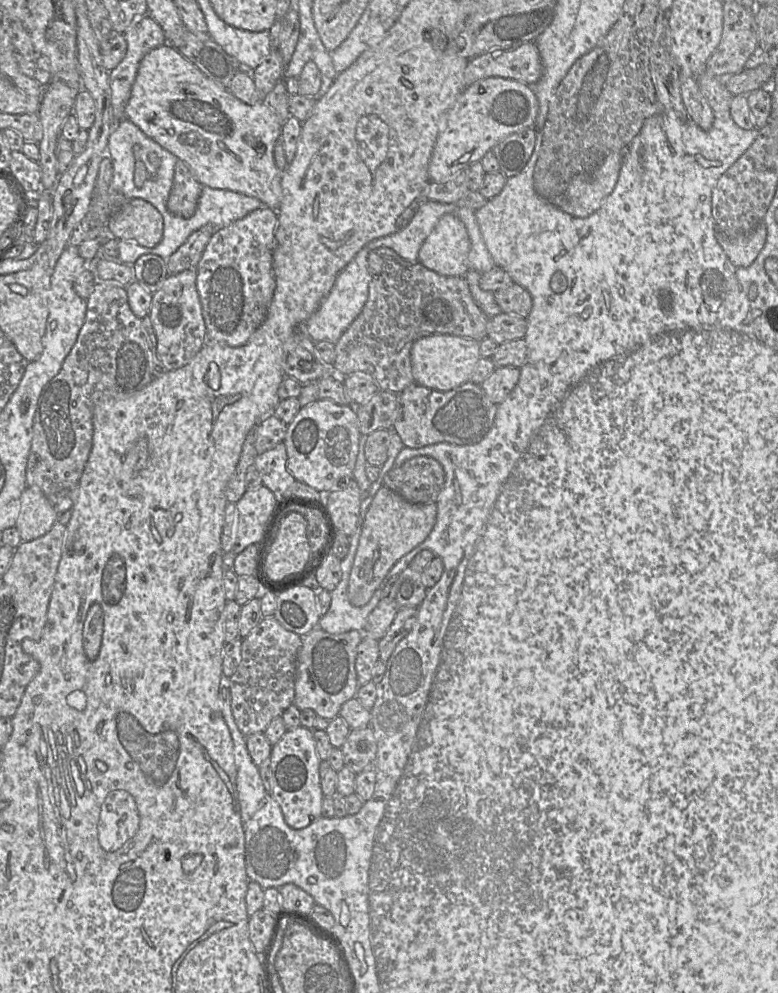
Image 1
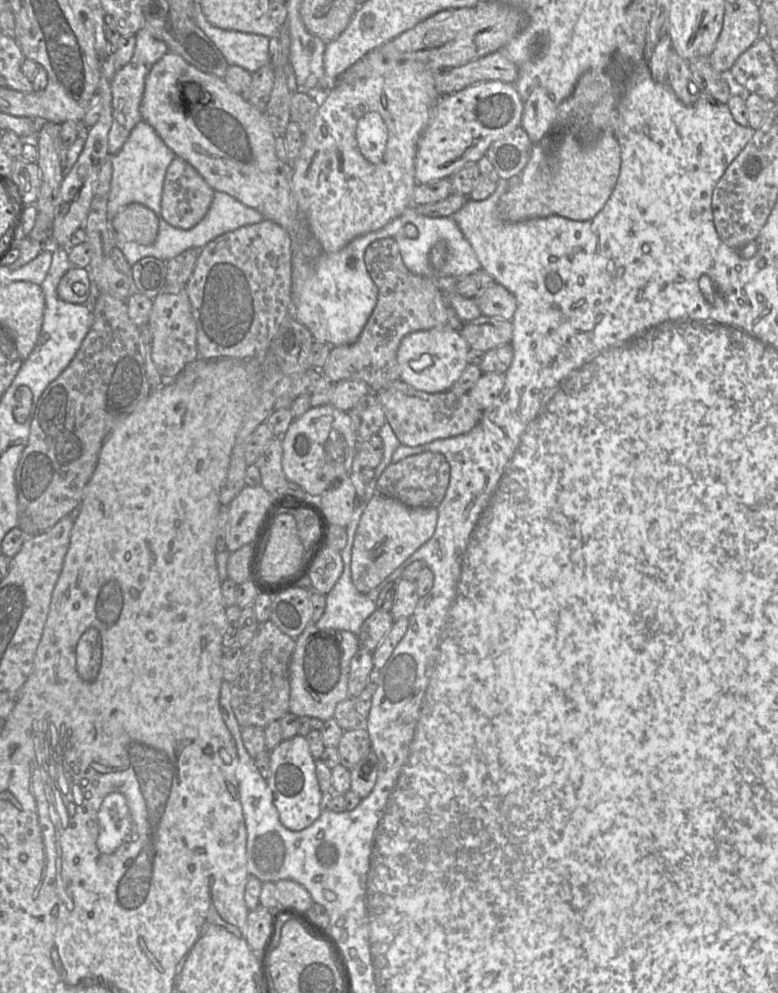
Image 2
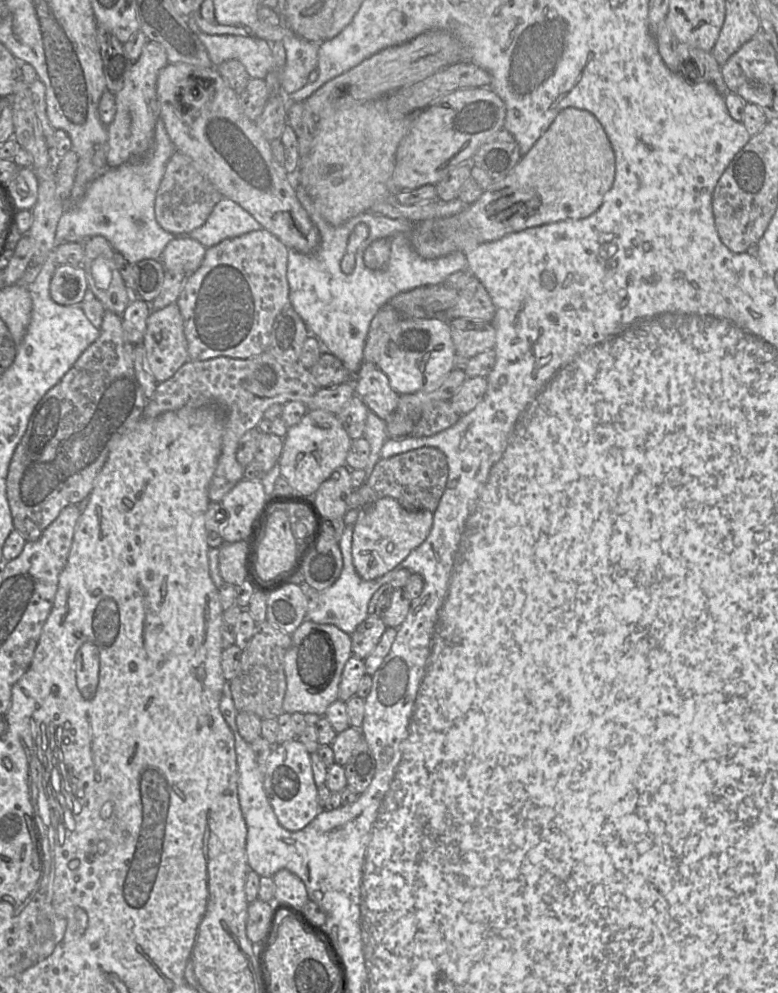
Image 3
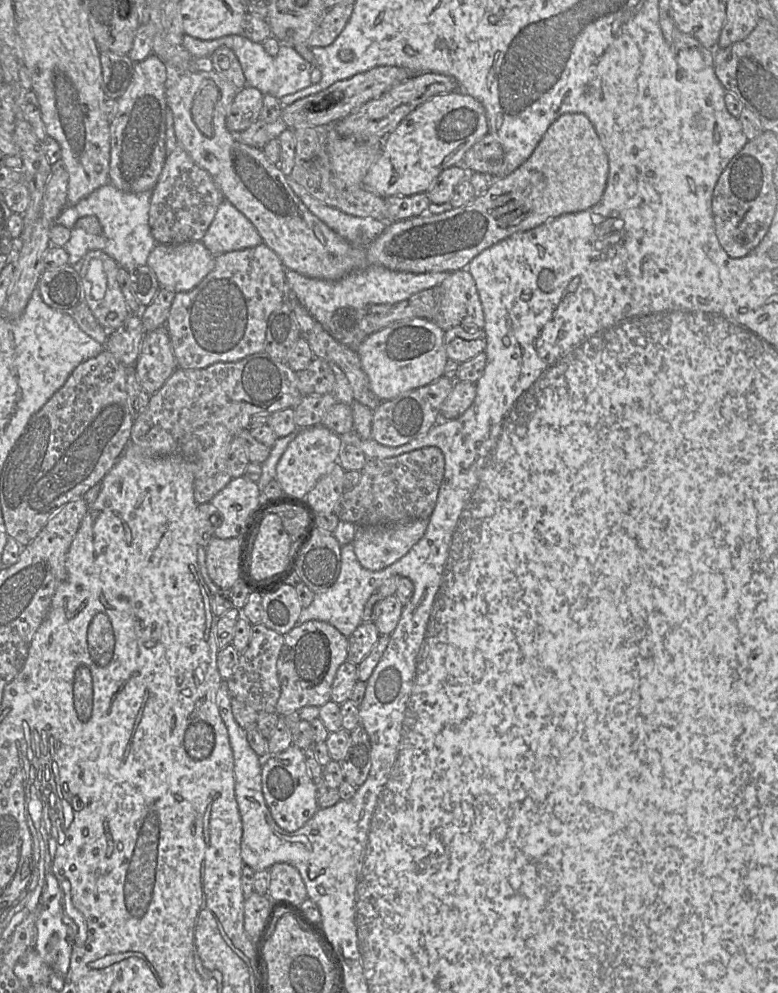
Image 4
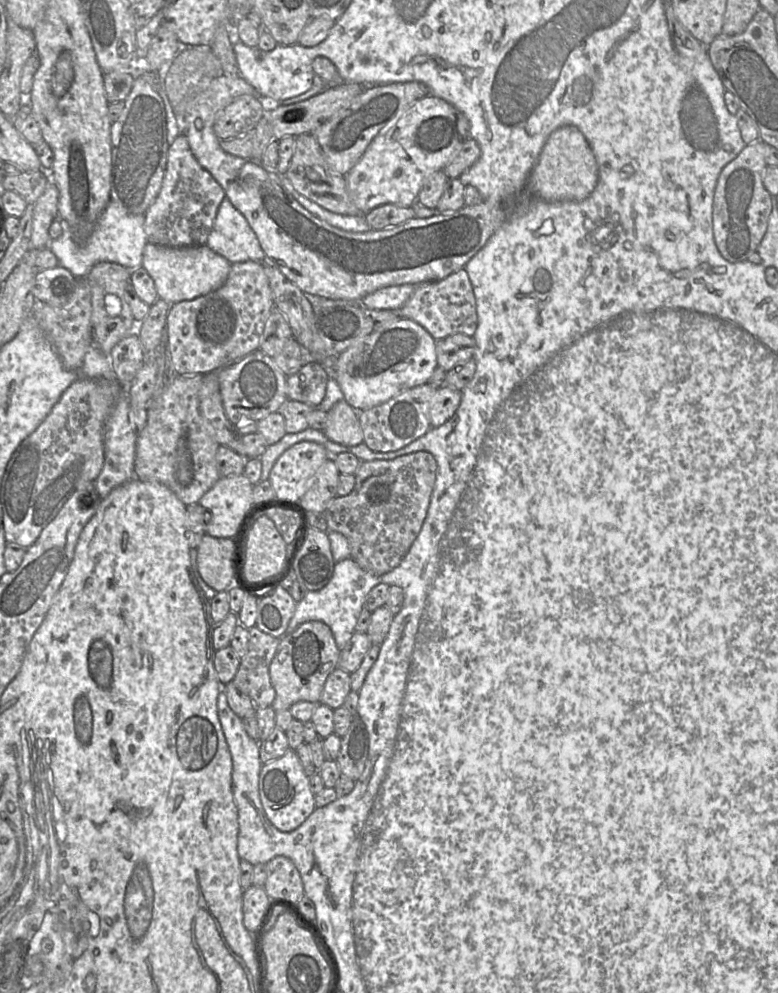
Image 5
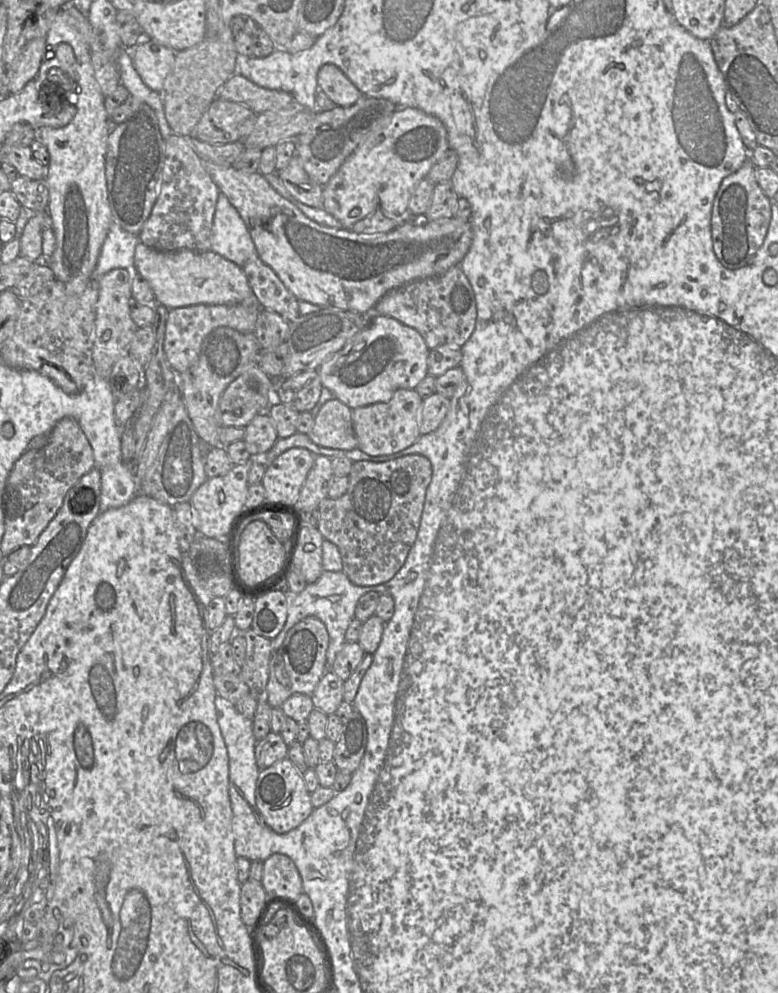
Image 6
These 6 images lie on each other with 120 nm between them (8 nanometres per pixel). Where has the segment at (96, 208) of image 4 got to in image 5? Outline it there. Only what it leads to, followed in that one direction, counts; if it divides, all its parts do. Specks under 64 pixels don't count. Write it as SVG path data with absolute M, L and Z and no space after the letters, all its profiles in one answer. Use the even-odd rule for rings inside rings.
M110 201L97 219L91 235L84 242L75 240L67 221L60 219L62 234L51 240L45 247L49 248L59 260L59 265L68 269L75 277L85 278L98 262L113 262L135 270L142 267L143 249L148 243L144 230L145 215L128 213L114 201Z

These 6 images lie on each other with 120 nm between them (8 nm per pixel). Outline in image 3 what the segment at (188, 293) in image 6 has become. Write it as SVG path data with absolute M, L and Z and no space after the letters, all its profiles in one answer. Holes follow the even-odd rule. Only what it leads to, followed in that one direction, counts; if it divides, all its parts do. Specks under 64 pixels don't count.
M178 236L167 244L160 261L167 270L181 270L186 275L190 275L200 267L206 250L195 239Z

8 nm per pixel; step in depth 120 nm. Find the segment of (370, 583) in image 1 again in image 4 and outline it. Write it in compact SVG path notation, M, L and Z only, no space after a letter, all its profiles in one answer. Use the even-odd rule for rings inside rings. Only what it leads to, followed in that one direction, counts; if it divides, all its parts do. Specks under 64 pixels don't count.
M417 519L382 526L357 526L352 542L359 563L367 570L380 571L405 556L422 538L428 520Z

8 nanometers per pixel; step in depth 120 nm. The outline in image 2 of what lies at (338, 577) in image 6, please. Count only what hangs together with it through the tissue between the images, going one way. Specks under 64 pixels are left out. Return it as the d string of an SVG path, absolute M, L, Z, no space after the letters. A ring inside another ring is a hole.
M365 496L364 500L362 501L362 504L358 506L358 508L355 509L352 518L348 525L346 526L346 532L347 532L347 543L344 547L344 549L341 551L341 557L343 560L343 572L336 582L336 584L333 586L333 588L327 593L326 595L326 607L324 610L324 613L322 617L315 622L315 625L319 628L330 628L330 629L336 629L336 630L346 630L350 631L353 634L356 634L358 636L358 633L360 631L360 628L363 624L363 622L375 611L377 610L377 599L378 596L381 592L381 590L384 588L389 583L389 576L383 580L377 587L372 589L368 593L360 593L356 587L354 586L351 578L351 558L352 558L352 547L353 547L353 542L354 542L354 537L356 533L356 529L358 527L360 518L362 513L364 512L366 506L367 506L367 501L365 501Z

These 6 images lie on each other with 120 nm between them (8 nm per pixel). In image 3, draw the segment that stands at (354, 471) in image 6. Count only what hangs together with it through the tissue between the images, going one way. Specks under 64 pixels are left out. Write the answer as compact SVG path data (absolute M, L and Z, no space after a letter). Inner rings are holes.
M423 447L420 449L416 449L413 451L409 451L403 454L399 454L396 456L393 456L391 458L388 459L380 459L376 465L373 468L373 471L371 473L371 475L366 479L366 473L365 473L365 482L359 487L359 488L355 488L352 492L352 494L350 495L349 498L349 509L361 509L361 508L365 508L368 505L374 503L375 501L379 500L380 498L383 497L391 497L393 499L395 499L402 507L404 507L407 510L428 510L431 512L434 512L436 510L436 508L438 507L439 501L444 493L444 490L446 488L446 483L448 480L448 462L447 462L447 457L446 455L438 448L436 447Z

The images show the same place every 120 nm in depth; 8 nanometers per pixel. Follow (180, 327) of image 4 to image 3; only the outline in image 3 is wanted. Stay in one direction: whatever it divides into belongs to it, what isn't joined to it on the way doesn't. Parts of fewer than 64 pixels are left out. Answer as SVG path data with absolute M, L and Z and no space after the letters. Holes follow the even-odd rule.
M266 229L252 231L241 236L223 240L219 244L208 248L200 267L187 275L186 281L176 301L184 323L184 334L188 343L189 360L203 361L216 357L230 357L248 359L265 352L270 344L270 335L276 316L289 305L289 284L287 280L287 262L289 249Z

